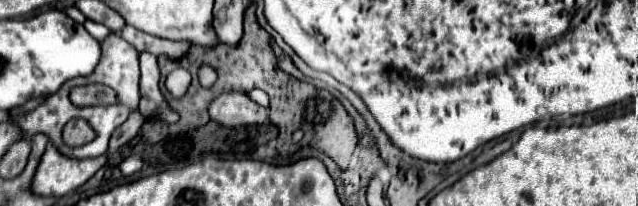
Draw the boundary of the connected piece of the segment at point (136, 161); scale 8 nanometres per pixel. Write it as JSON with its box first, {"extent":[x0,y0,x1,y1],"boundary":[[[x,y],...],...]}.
{"extent":[120,155,142,175],"boundary":[[[130,155],[130,157],[124,159],[122,165],[120,165],[120,171],[122,171],[124,175],[132,175],[132,173],[136,173],[136,171],[140,171],[140,169],[142,169],[142,159],[136,157],[136,155]]]}

